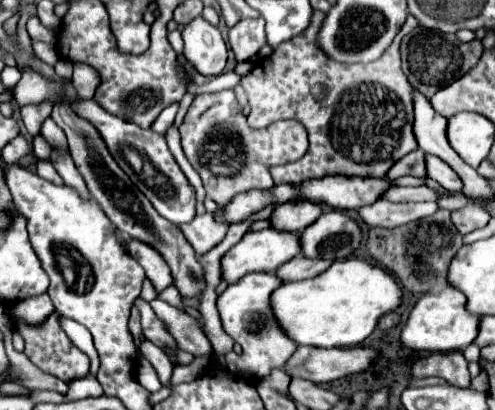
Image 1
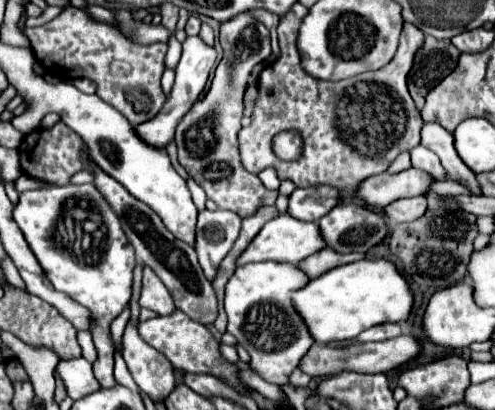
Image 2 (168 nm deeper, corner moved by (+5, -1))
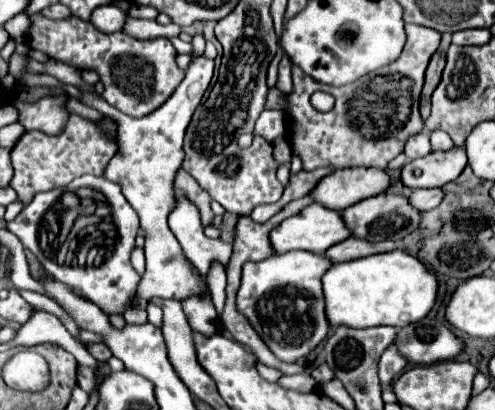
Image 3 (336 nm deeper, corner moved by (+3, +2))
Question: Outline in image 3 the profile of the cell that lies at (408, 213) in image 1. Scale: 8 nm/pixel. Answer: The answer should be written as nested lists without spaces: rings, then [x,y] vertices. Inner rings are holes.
[[[421,188],[421,190],[413,190],[413,194],[411,194],[411,204],[417,208],[417,210],[421,210],[421,212],[425,212],[425,210],[433,210],[433,208],[437,208],[439,204],[441,204],[441,200],[443,200],[443,190],[441,188]]]

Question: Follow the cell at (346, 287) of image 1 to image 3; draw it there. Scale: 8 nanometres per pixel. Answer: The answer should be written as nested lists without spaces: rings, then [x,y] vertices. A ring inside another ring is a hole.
[[[407,250],[373,254],[361,260],[335,264],[323,276],[327,318],[331,326],[403,328],[425,318],[435,306],[439,282],[433,270]]]

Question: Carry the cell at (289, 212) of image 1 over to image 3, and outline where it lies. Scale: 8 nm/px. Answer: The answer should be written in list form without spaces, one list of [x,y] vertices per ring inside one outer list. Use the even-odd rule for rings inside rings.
[[[341,168],[325,176],[315,186],[315,190],[311,190],[311,196],[315,198],[315,202],[327,208],[343,210],[347,206],[353,206],[355,202],[361,202],[363,198],[387,192],[389,186],[391,186],[391,176],[387,174],[387,170]]]

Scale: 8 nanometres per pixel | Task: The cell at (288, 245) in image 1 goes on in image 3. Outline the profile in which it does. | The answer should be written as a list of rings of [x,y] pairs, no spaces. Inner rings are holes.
[[[311,204],[305,210],[301,210],[297,216],[279,224],[271,232],[271,244],[273,244],[273,250],[277,254],[289,252],[289,250],[309,250],[309,252],[321,254],[327,248],[331,248],[333,244],[347,240],[349,236],[351,236],[351,232],[349,232],[349,228],[347,228],[339,210],[331,210],[331,208],[325,208],[321,204]]]

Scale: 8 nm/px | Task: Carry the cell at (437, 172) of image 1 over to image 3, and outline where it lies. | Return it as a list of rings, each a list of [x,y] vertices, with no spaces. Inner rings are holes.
[[[419,132],[417,136],[409,136],[409,140],[405,142],[405,156],[409,160],[413,158],[421,158],[427,156],[431,152],[431,144],[429,144],[429,132]]]

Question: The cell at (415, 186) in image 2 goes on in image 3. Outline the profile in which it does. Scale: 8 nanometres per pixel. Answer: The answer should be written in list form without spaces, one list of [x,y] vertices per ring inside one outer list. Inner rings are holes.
[[[455,146],[449,152],[431,152],[429,156],[407,162],[401,182],[409,188],[441,188],[447,182],[453,182],[465,166],[465,150]]]

